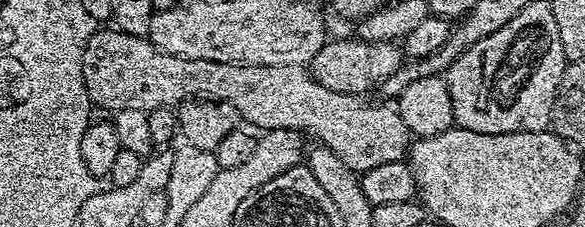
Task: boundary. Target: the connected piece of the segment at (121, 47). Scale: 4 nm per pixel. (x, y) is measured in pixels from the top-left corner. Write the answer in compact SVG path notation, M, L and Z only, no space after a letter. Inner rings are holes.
M116 27L98 28L87 39L83 51L83 79L90 102L114 101L117 107L128 106L142 93L146 110L169 109L171 103L163 99L169 81L177 70L177 85L189 89L195 79L207 78L204 89L214 100L231 103L241 113L242 122L249 123L257 117L261 131L275 128L297 129L321 137L324 148L335 151L347 167L362 175L372 168L402 160L410 152L411 134L407 123L392 104L376 105L365 101L360 93L331 91L323 87L306 66L284 65L227 65L208 61L205 67L197 61L187 61L165 53L149 40L123 33Z

